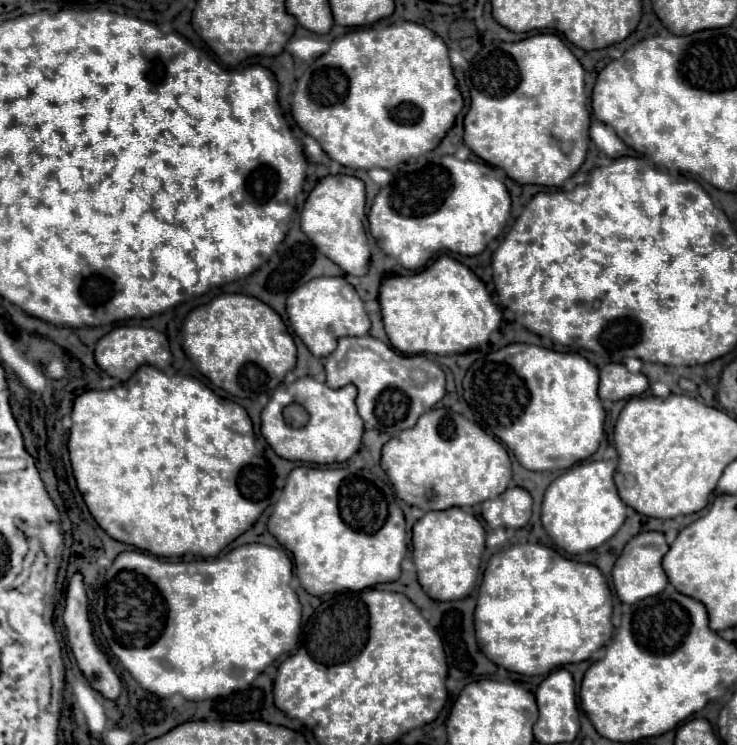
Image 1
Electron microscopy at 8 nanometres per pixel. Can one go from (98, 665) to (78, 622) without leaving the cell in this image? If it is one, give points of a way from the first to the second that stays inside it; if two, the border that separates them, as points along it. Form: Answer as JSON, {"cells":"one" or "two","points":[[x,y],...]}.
{"cells":"one","points":[[86,644]]}

